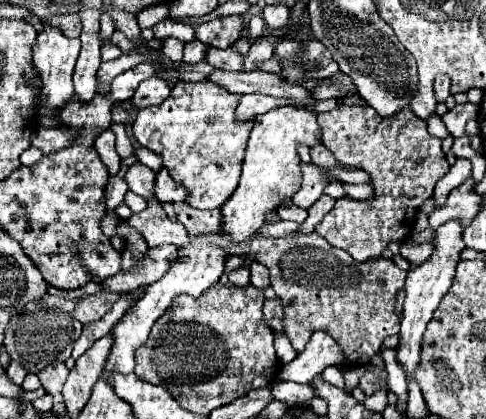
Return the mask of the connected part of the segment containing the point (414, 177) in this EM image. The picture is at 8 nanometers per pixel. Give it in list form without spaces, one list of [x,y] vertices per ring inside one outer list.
[[[338,105],[328,113],[320,113],[318,125],[322,131],[322,145],[334,153],[342,167],[366,171],[374,195],[370,201],[352,201],[350,197],[336,199],[334,209],[314,231],[330,245],[348,251],[360,263],[372,257],[382,257],[390,243],[402,243],[412,235],[418,209],[432,197],[438,179],[450,171],[442,151],[442,139],[430,135],[426,121],[408,107],[392,117],[380,117],[370,105]]]

